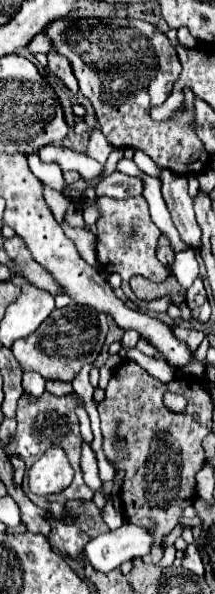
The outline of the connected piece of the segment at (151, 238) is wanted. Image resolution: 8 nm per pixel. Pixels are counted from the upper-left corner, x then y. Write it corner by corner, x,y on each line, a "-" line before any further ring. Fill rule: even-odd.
99,197
97,205
101,209
101,219
97,221
99,237
97,237
97,259
101,267
107,273
119,273
121,275
121,289
123,293
139,307
149,309
153,313
165,313
171,305
171,299
165,299
165,303
143,303
137,299
129,287
129,279
133,275
147,277
149,281
165,281
169,277
169,269
159,263
155,257
157,239
159,239
159,227
149,217
149,207
143,197
131,197
131,199
111,199
111,197

